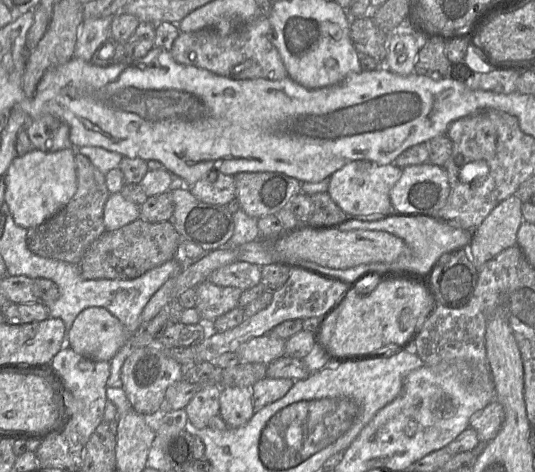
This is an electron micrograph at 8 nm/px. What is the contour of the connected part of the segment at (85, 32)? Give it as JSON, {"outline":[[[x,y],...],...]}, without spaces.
{"outline":[[[113,18],[84,19],[78,32],[74,57],[91,62],[97,49],[109,39]]]}

